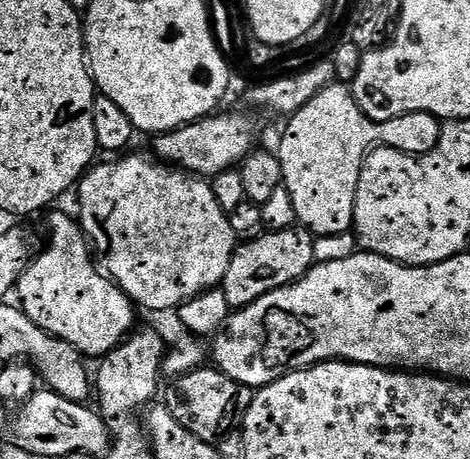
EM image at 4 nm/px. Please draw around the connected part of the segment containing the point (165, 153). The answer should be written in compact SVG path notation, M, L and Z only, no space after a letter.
M221 113L192 121L170 133L158 133L152 138L152 152L160 160L184 172L192 173L202 179L212 179L216 173L234 168L253 152L257 141L257 125L245 113Z

